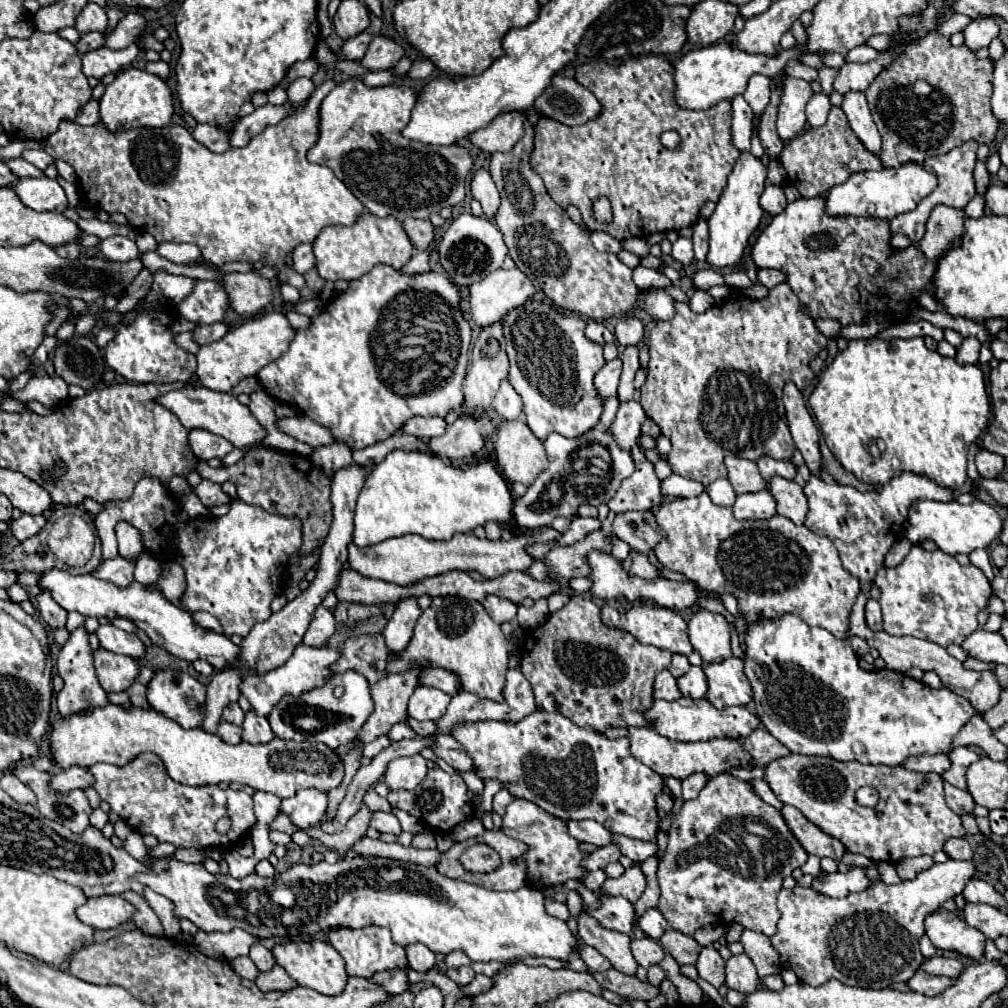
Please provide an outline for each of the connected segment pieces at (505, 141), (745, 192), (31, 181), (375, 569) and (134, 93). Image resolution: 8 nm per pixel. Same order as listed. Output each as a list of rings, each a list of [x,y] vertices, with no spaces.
[[[517,111],[501,113],[485,129],[479,129],[469,135],[469,141],[487,153],[507,153],[523,137],[525,117]]]
[[[743,151],[727,179],[727,187],[723,189],[721,199],[717,201],[717,209],[707,219],[707,223],[709,223],[707,263],[709,265],[729,267],[741,259],[751,233],[757,229],[757,225],[765,213],[763,207],[759,205],[759,197],[765,189],[765,179],[767,179],[767,167],[761,163],[761,159],[753,157],[749,151]]]
[[[29,177],[17,179],[13,191],[21,199],[21,203],[33,211],[55,211],[67,207],[67,197],[61,185],[49,177]]]
[[[545,527],[537,533],[529,535],[515,535],[511,541],[489,541],[489,539],[477,539],[473,533],[467,535],[455,535],[449,541],[429,541],[421,535],[409,535],[409,537],[397,537],[389,539],[377,545],[369,547],[357,547],[349,545],[349,567],[361,573],[363,577],[381,579],[387,583],[397,585],[409,585],[427,577],[435,577],[447,571],[479,571],[485,579],[497,579],[509,571],[521,571],[527,573],[535,557],[529,555],[527,547],[533,543],[549,543],[559,539],[561,533],[553,527]]]
[[[129,69],[129,71],[123,71],[115,77],[113,83],[107,85],[107,91],[105,95],[101,97],[99,101],[101,105],[101,123],[107,127],[107,129],[131,129],[131,127],[165,127],[171,123],[171,117],[173,117],[173,93],[169,89],[169,85],[153,75],[153,73],[147,73],[145,69]]]

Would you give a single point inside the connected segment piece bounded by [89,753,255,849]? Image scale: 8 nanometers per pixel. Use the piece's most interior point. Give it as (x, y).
(142, 794)

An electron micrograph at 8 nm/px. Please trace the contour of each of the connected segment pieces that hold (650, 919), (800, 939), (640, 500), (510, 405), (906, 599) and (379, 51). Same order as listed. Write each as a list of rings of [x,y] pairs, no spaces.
[[[649,909],[641,921],[639,921],[639,927],[643,929],[643,933],[651,939],[661,939],[661,935],[667,931],[667,919],[657,911],[657,909]]]
[[[947,859],[921,871],[913,881],[901,881],[899,885],[875,881],[869,889],[843,899],[827,897],[813,887],[781,889],[777,901],[781,919],[777,935],[771,937],[773,947],[779,951],[781,968],[793,969],[799,981],[811,987],[819,987],[829,979],[867,989],[905,983],[923,963],[919,939],[925,933],[925,915],[963,893],[975,873],[977,861],[973,859]]]
[[[641,443],[631,449],[635,461],[635,473],[621,483],[617,495],[609,501],[613,513],[627,511],[657,511],[665,497],[661,493],[661,479],[655,473],[655,465],[645,457],[645,447]]]
[[[503,381],[495,399],[493,399],[493,409],[499,417],[503,419],[517,419],[523,411],[521,397],[515,393],[515,389],[509,385],[509,381]]]
[[[917,545],[911,547],[901,565],[881,567],[873,583],[881,591],[883,629],[889,635],[911,635],[941,647],[963,643],[965,637],[977,631],[977,613],[991,597],[991,585],[981,569],[975,565],[963,567],[955,557],[943,551],[927,551]]]
[[[377,35],[373,37],[365,57],[361,59],[361,63],[369,69],[369,71],[379,71],[379,69],[391,69],[399,63],[399,59],[405,55],[405,49],[393,41],[387,35]]]

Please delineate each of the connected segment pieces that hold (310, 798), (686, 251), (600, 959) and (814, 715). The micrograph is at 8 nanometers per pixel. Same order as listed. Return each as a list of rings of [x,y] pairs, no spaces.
[[[301,789],[291,799],[283,799],[279,813],[287,815],[291,823],[299,829],[307,829],[323,819],[327,811],[327,795],[317,793],[315,789]]]
[[[679,237],[675,243],[673,243],[673,251],[671,251],[673,259],[679,261],[683,267],[689,267],[693,263],[693,243],[691,239],[685,239],[685,237]]]
[[[585,945],[581,949],[581,959],[587,963],[587,967],[591,971],[607,971],[607,969],[611,969],[611,963],[597,949],[593,949],[589,945]]]
[[[785,613],[779,619],[745,619],[745,623],[745,677],[753,689],[757,715],[765,729],[791,753],[895,767],[911,755],[947,755],[953,749],[951,743],[955,735],[977,715],[975,707],[965,697],[947,687],[933,689],[923,681],[915,681],[891,669],[863,671],[857,665],[857,655],[849,639],[837,639],[821,627],[809,627],[793,613]]]

